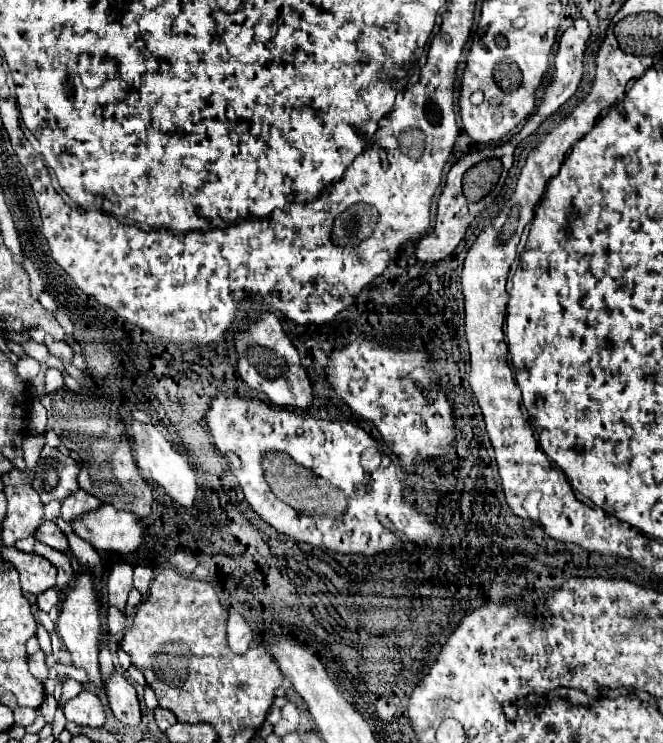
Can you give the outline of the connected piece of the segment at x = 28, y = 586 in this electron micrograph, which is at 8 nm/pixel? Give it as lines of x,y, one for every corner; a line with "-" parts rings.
2,549
4,561
10,561
20,573
22,591
40,595
56,585
56,567
36,553
22,553
18,549

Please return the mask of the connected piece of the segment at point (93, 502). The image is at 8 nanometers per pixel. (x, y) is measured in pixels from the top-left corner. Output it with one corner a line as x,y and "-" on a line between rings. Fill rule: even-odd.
78,489
76,493
72,493
72,497
66,497
66,499
62,501
62,519
70,523
70,521
74,521
74,519
80,517
80,515
98,509
100,505
102,505
102,503
100,503
96,497
92,497
90,493

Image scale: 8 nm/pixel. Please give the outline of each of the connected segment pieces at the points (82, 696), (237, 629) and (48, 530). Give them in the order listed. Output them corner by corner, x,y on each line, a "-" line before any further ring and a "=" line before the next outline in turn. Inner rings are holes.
80,691
74,699
70,699
64,705
64,715
68,721
74,721
76,725
90,725
100,727
104,725
104,707
100,699
92,691
=
236,611
230,613
228,619
228,645
234,653
242,655
246,653
246,649
250,647
250,643
254,641
254,631
252,627
244,621
244,617
=
44,521
44,523
36,529
34,537
36,537
40,543
44,543
44,545
56,549
56,551
62,551
62,553
68,551
68,539
66,539
66,535
64,535
64,533
60,531
60,527
58,527
56,523
52,523
52,521

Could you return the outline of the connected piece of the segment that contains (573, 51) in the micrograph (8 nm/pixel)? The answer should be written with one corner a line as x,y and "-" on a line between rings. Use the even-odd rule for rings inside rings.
576,19
572,27
568,27
562,33
554,57
554,69
550,73
544,97
536,107
534,115
548,117
574,95
582,79
582,59
588,37
590,37
590,27
586,19

